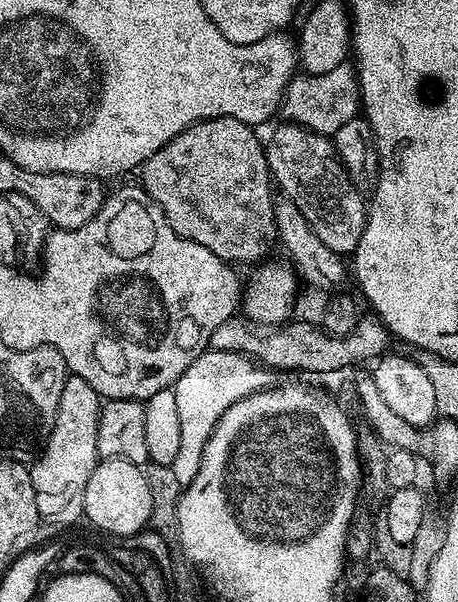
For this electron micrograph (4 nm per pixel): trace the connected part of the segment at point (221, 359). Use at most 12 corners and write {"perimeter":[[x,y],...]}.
{"perimeter":[[207,350],[172,387],[178,486],[199,474],[227,409],[274,387],[241,353]]}

